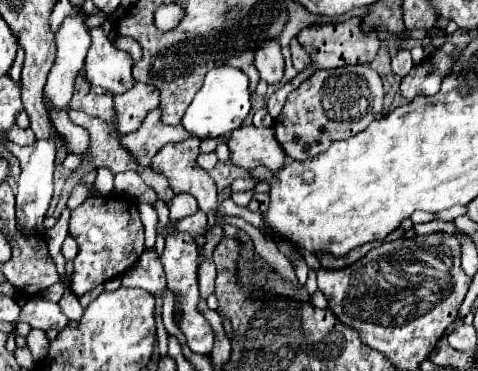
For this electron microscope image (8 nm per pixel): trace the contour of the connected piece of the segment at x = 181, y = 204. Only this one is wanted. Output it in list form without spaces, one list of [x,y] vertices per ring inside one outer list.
[[[179,193],[179,195],[175,195],[175,197],[171,199],[169,211],[171,211],[171,219],[183,219],[183,217],[187,217],[187,215],[197,213],[197,211],[199,211],[199,205],[197,205],[197,201],[195,201],[191,195]]]

